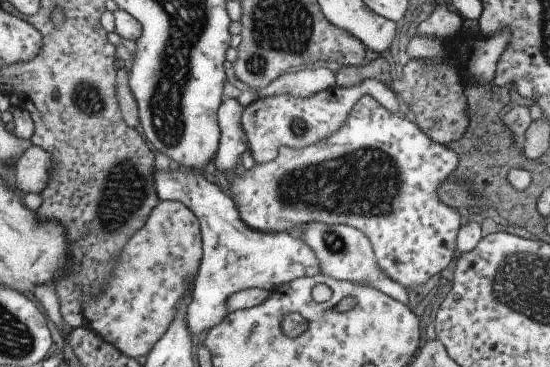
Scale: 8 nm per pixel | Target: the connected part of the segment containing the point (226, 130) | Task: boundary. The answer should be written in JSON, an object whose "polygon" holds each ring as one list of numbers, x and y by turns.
{"polygon":[[227,99,221,104,219,123,221,124,221,148,216,156,216,169,222,174,234,170,244,152,249,150,246,131,242,126,244,107,236,99]]}

